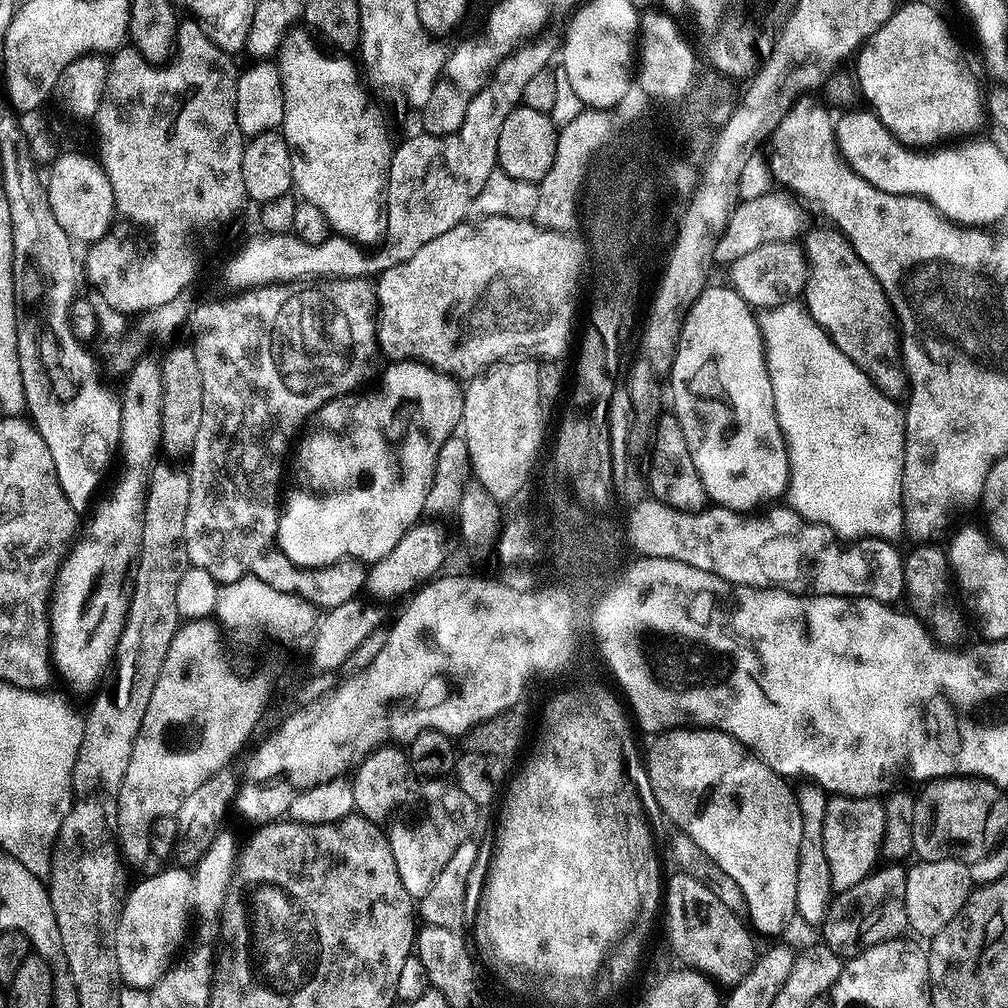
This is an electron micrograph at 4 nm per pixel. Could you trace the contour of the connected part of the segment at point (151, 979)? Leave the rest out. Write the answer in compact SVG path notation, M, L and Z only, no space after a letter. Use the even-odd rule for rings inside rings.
M175 867L146 877L141 884L133 886L132 893L125 900L123 897L122 907L116 917L116 927L114 929L114 959L119 979L127 986L150 990L160 981L165 970L172 967L182 945L185 943L184 931L187 928L189 931L190 928L192 874L187 867Z

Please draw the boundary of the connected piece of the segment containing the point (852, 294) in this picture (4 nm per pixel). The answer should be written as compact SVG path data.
M832 226L825 227L809 227L802 236L802 247L808 262L808 281L802 293L803 307L836 343L838 350L852 359L876 387L893 398L903 397L906 373L892 304L843 232Z

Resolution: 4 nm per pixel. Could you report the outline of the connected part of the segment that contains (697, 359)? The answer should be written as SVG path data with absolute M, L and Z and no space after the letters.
M705 288L684 316L670 373L670 412L678 418L682 434L686 434L686 446L690 446L690 458L694 458L698 478L702 478L705 497L713 505L745 514L779 501L776 499L787 493L790 481L788 444L775 410L764 338L757 317L752 305L747 304L735 288Z

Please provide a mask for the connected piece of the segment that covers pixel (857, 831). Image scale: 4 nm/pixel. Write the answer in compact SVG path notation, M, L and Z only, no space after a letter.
M828 796L822 826L826 862L830 862L832 887L843 890L862 882L877 867L887 834L888 809L883 799L874 796Z

